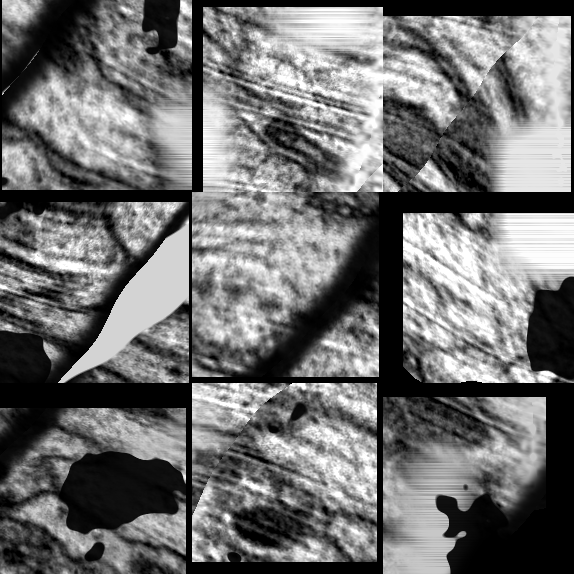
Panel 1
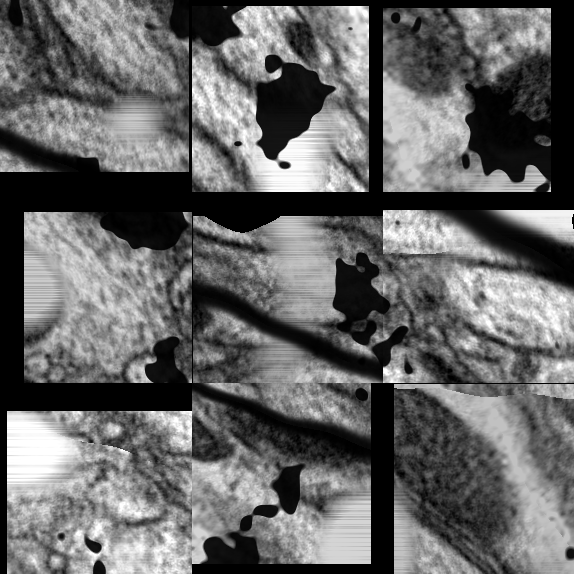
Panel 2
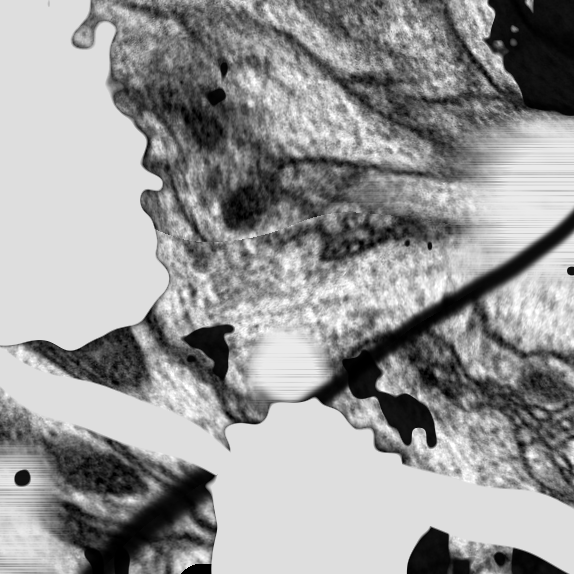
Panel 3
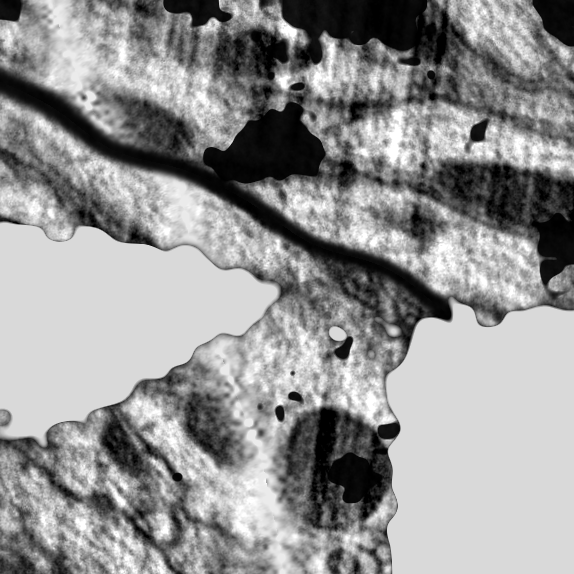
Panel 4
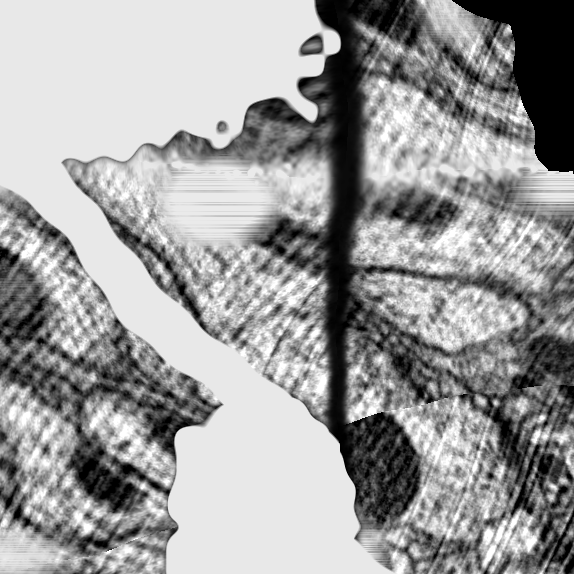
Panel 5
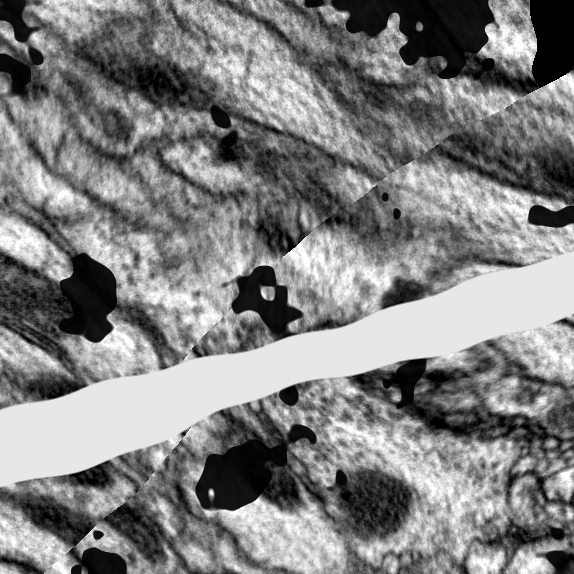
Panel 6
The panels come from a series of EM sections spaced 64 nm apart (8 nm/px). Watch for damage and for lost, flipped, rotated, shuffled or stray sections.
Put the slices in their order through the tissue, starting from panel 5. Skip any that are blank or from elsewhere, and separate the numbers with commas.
5, 4, 2, 6, 3, 1

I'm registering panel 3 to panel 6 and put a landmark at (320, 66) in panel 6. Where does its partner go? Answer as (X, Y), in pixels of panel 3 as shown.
(346, 80)

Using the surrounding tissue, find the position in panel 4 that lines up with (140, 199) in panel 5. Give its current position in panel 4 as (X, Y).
(141, 195)

